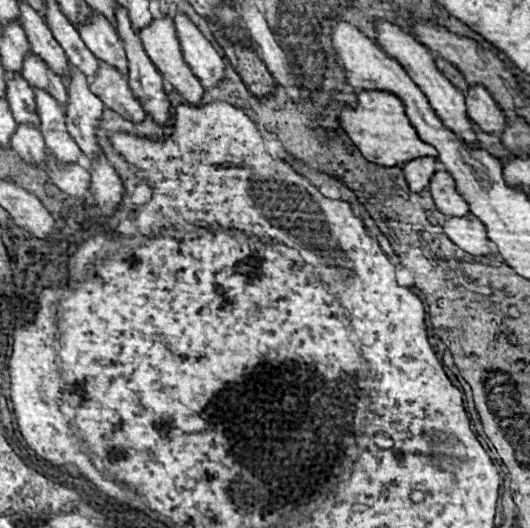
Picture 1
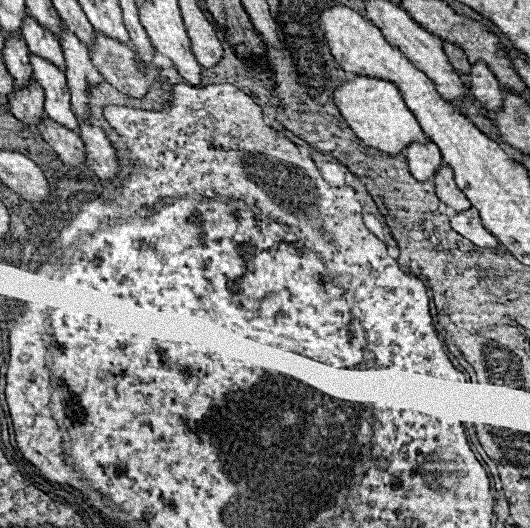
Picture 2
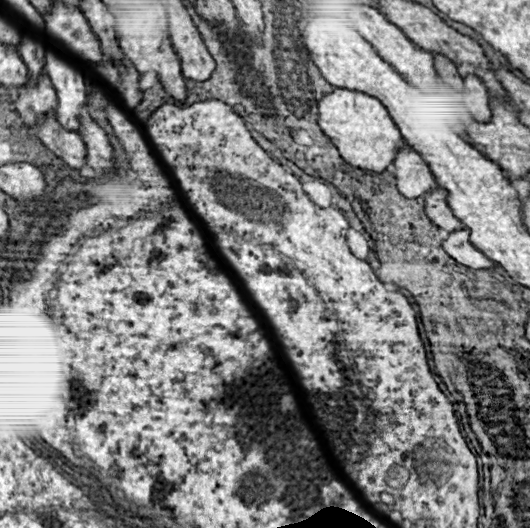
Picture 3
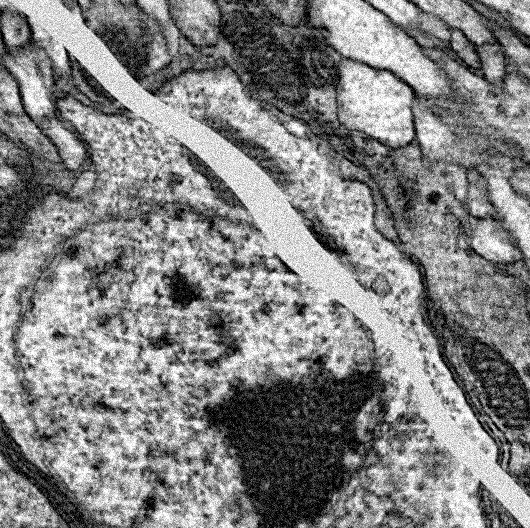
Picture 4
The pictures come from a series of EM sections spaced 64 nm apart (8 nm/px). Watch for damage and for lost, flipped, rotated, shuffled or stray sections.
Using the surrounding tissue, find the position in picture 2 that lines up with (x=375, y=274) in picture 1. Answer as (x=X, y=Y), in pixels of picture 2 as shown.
(x=376, y=267)

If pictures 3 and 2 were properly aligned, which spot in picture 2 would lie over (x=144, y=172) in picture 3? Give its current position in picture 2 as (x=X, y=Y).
(x=134, y=160)

